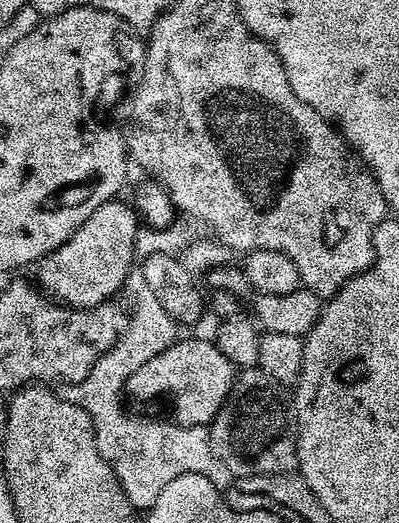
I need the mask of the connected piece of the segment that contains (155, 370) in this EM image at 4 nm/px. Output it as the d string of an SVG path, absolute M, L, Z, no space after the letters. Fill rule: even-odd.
M179 339L156 358L148 358L140 370L126 379L125 391L138 400L154 400L157 396L170 396L174 403L173 419L180 425L209 425L234 388L236 369L210 340Z

